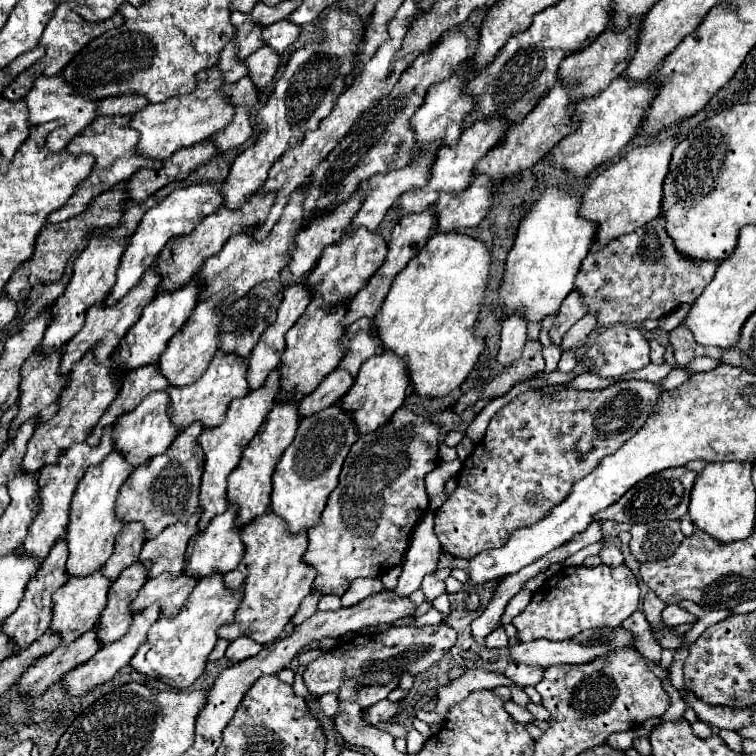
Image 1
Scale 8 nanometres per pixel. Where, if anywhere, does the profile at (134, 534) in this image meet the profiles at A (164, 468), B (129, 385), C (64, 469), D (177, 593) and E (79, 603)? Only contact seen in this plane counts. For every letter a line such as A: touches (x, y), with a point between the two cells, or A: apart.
A: touches (140, 522)
B: apart
C: apart
D: apart
E: touches (106, 575)

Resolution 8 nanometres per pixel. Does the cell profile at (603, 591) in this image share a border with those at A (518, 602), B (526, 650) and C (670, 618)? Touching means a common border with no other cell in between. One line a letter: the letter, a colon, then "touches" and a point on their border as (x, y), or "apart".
A: touches (524, 609)
B: touches (572, 637)
C: apart

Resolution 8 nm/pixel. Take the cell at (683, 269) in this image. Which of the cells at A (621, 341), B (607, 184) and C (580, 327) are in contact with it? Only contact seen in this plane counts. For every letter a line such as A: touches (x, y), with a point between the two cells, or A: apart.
A: touches (618, 323)
B: touches (632, 231)
C: touches (597, 318)

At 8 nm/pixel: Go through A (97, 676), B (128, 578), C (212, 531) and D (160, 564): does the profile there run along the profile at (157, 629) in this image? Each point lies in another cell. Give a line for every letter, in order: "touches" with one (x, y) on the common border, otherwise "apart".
A: touches (146, 638)
B: apart
C: touches (211, 574)
D: apart

